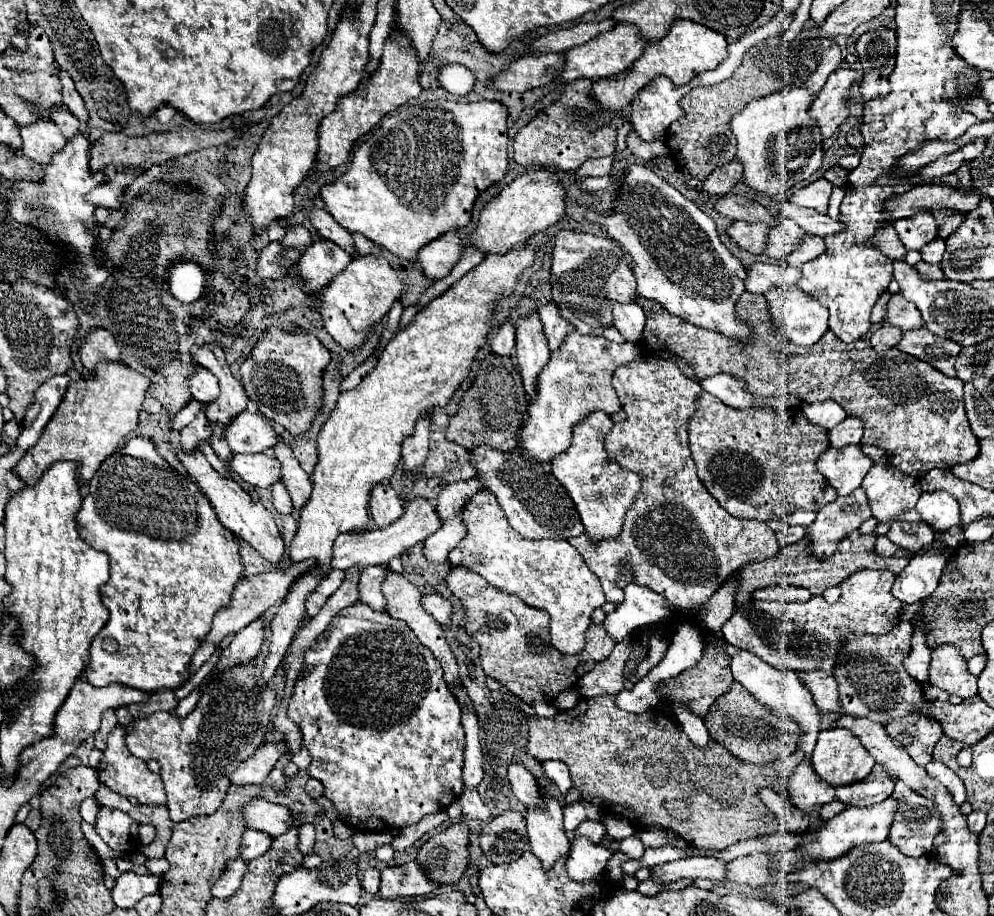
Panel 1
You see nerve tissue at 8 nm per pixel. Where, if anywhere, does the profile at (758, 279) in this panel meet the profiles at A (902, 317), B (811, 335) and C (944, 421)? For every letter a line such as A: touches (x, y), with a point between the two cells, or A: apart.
A: apart
B: touches (781, 286)
C: touches (754, 293)

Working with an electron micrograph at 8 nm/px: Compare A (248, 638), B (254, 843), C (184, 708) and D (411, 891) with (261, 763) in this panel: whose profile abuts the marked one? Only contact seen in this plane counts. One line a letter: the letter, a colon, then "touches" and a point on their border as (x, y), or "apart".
A: apart
B: apart
C: apart
D: apart

